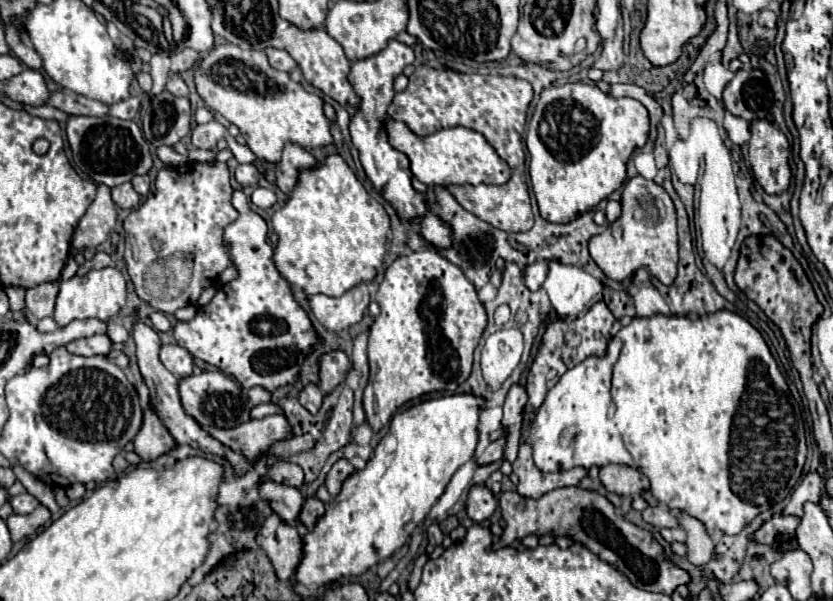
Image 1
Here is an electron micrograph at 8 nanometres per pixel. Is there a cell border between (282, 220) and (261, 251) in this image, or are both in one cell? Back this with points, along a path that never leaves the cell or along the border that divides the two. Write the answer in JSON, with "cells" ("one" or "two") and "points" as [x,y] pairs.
{"cells":"two","points":[[274,247],[273,258],[275,261],[275,266],[277,266],[277,270],[279,270],[281,276],[283,276],[285,280],[289,281],[290,287]]}

